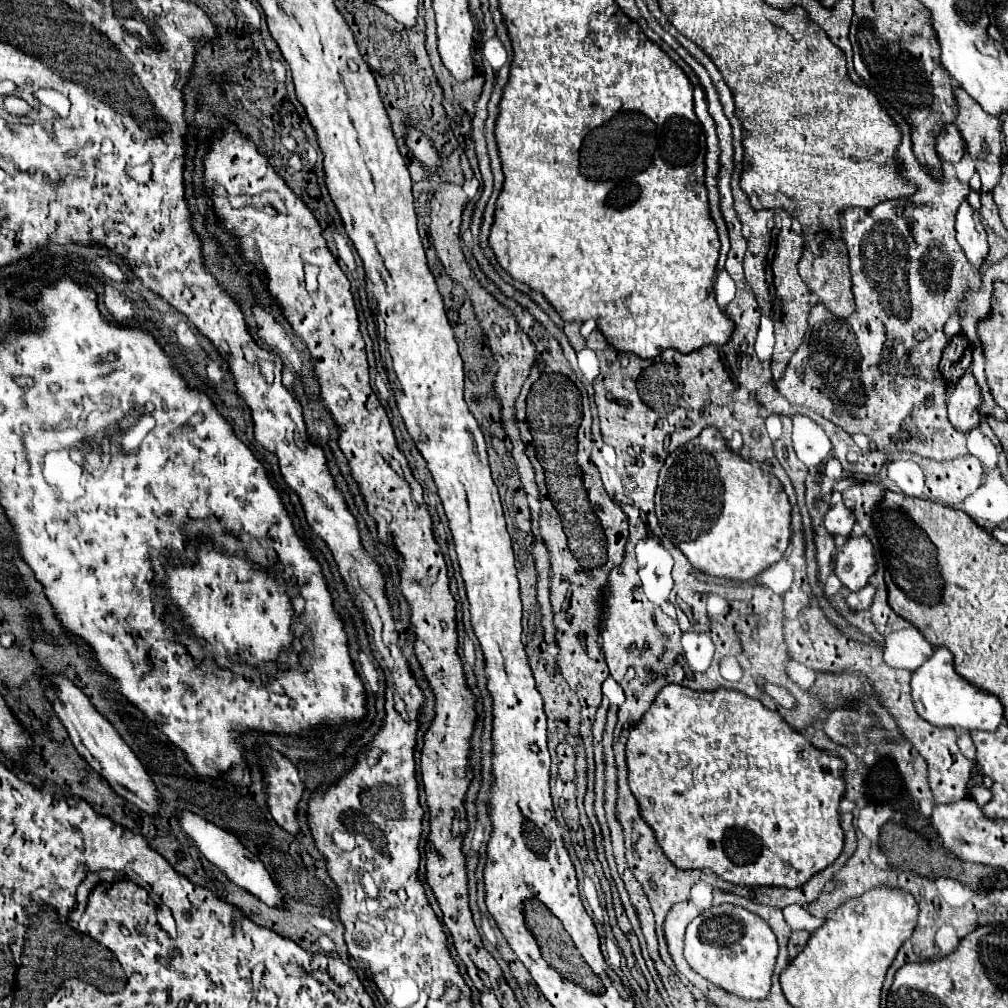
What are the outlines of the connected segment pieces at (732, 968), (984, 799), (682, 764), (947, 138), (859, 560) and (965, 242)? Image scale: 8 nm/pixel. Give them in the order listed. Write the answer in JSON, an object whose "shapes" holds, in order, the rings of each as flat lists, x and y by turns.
{"shapes":[[[720,904,696,916,686,930,684,956,688,964,708,982,740,998,766,998,774,972,778,944,770,926,750,910,734,904]],[[976,786,976,788,970,790,970,794,972,794,972,800,976,804,980,804,980,806,984,806,984,804,990,802,990,790,986,786]],[[668,684,660,690,650,710,642,716,642,720,634,726,626,742,626,762,628,762,628,780,630,790,640,802,640,812,644,820,654,828,656,840,662,846,668,860,686,870,686,868,708,868,718,874,722,880,738,884,738,886,782,886,782,888,798,888,806,884,814,874,832,864,842,848,844,848,844,832,840,826,840,800,846,792,842,772,846,762,830,750,820,750,812,746,806,736,802,736,796,728,782,722,778,712,768,710,762,702,748,698,736,690,718,688,712,692,696,692,678,684]],[[946,124,946,128,938,136,936,146,938,146,940,160,946,160,950,164,956,164,956,162,960,162,960,158,964,154,966,142,962,140,962,134,958,132,956,124]],[[868,536,850,538,836,554,838,578,848,590,860,590,868,584,870,576,876,572,874,546]],[[962,202,956,214,956,240,962,246,970,266,978,270,988,254,988,242,980,214,974,212,968,202]]]}

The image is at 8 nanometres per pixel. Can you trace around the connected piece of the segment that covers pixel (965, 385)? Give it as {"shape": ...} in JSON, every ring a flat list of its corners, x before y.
{"shape":[[966,370,964,376,950,388,948,418,958,430,970,432,980,424,980,406,982,396,978,382,974,380,974,374]]}

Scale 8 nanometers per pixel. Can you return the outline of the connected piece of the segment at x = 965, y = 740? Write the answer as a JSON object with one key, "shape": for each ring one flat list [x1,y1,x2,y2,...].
{"shape":[[962,732,962,734,960,734,960,738,958,738,958,746,960,746,960,750,962,750,962,754,964,754,964,756,974,758,976,748,974,748,974,742,972,742,970,732]]}

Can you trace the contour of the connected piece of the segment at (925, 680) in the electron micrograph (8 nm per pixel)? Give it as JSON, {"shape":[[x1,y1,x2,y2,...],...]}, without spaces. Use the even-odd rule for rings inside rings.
{"shape":[[936,648,934,654,912,674,912,700,916,712,934,726,962,728,962,730,988,730,994,732,1004,720,1004,706,992,694,966,682,954,670,954,656,948,648]]}

